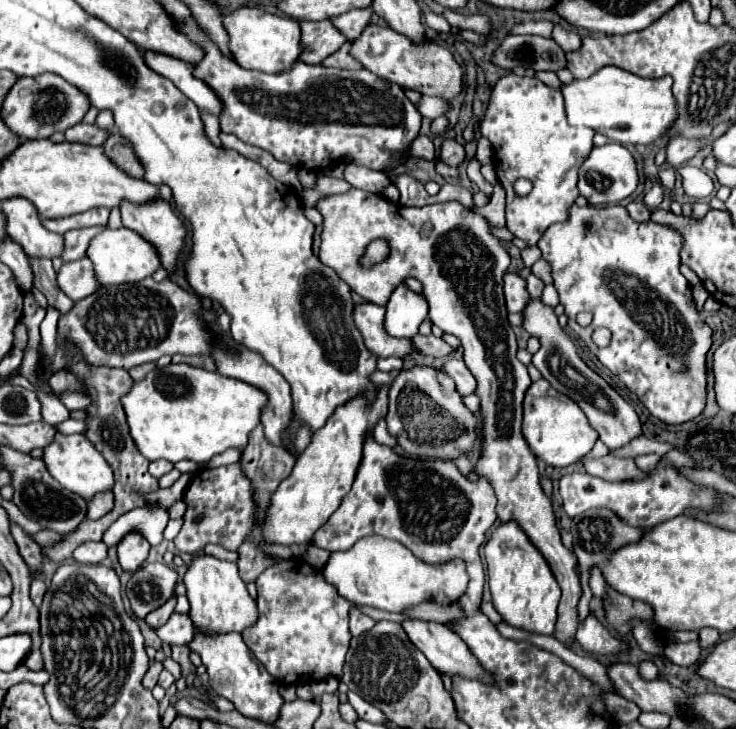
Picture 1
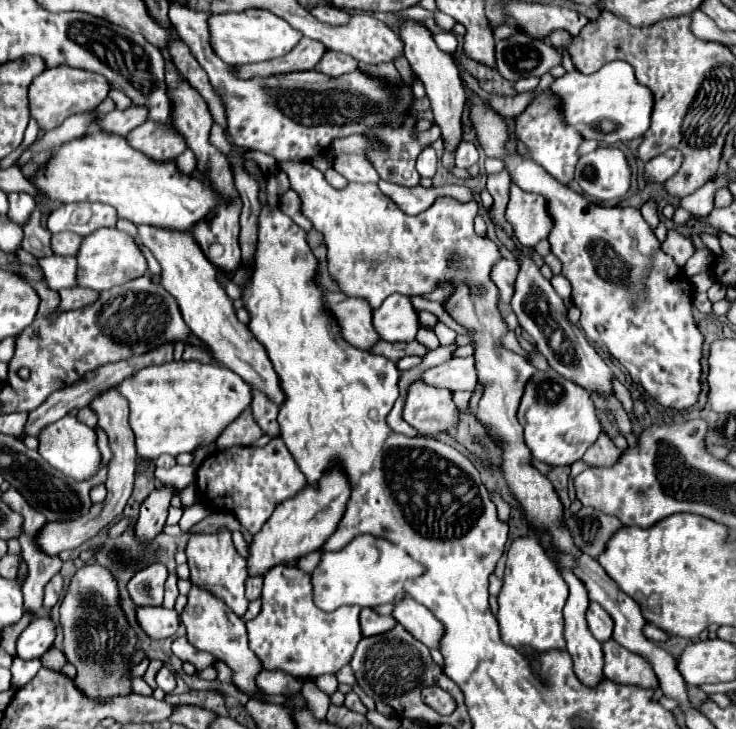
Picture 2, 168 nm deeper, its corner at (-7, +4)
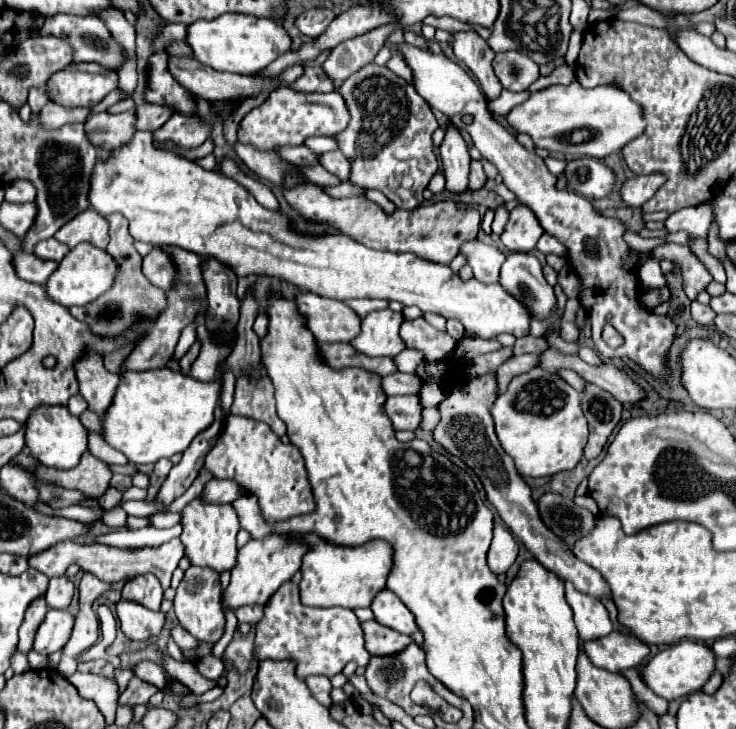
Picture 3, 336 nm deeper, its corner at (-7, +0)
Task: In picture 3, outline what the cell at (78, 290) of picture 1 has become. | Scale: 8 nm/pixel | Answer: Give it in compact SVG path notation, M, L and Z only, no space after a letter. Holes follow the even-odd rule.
M17 252L13 254L13 266L21 280L33 284L45 284L45 278L49 278L49 274L53 274L53 270L57 268L57 262L37 258L35 254Z

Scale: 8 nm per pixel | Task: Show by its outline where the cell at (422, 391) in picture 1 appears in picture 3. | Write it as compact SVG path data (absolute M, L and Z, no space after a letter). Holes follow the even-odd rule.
M415 394L387 398L383 410L389 416L395 430L417 430L421 420L421 404Z

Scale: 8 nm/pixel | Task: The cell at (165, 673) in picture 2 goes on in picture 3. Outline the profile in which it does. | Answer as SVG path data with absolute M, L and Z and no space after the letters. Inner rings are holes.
M145 660L145 662L135 664L135 666L133 666L133 674L135 674L137 678L149 682L149 684L155 684L157 688L165 688L165 684L167 684L167 678L165 678L161 666L157 666L155 662L147 662L147 660Z

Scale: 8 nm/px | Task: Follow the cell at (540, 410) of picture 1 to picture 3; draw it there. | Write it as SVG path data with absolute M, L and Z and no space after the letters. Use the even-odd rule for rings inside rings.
M533 368L515 376L507 390L493 402L491 416L503 450L515 460L519 474L525 478L553 476L571 470L583 458L589 428L581 414L581 398L579 392L555 372Z

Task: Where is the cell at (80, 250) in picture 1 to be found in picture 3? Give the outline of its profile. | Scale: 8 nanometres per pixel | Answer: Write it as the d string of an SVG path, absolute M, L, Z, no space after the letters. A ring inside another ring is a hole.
M49 238L49 240L41 240L35 244L33 248L33 254L43 258L43 260L55 260L55 262L61 262L61 258L69 252L69 248L61 242L57 242L55 238Z

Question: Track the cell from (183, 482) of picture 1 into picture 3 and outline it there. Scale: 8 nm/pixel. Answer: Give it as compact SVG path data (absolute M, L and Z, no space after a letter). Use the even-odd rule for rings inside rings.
M109 488L109 490L101 496L99 506L101 506L103 510L111 510L113 506L119 506L119 504L121 504L121 498L123 498L123 494L121 494L117 488Z

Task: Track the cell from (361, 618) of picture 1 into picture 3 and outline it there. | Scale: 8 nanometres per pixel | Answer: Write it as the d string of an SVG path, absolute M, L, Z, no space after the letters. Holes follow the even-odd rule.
M375 620L363 622L363 632L365 632L365 648L369 650L371 656L388 656L402 651L411 640L411 636L397 634L395 630L389 630L387 626L377 624Z

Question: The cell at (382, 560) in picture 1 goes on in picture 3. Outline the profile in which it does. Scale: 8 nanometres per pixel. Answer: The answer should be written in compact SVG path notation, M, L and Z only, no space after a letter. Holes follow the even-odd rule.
M313 532L297 534L297 540L307 546L303 556L301 574L301 602L305 606L329 608L367 608L377 590L385 588L385 578L393 564L393 548L387 542L367 542L363 546L339 546Z

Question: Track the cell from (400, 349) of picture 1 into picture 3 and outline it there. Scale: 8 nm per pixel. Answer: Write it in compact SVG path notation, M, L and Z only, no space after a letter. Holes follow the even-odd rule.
M299 292L295 304L317 342L351 342L357 336L361 318L343 302L313 292Z

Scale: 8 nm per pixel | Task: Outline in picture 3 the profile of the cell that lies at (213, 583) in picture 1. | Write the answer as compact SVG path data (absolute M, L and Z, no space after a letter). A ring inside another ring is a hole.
M201 496L191 500L181 510L181 540L185 542L185 556L193 566L209 566L217 572L231 570L237 562L237 546L235 536L239 532L239 516L233 504L209 504L203 502Z

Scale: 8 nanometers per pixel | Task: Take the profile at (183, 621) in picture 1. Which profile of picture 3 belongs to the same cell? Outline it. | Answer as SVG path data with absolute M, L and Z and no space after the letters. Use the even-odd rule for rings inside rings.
M119 600L115 604L115 614L123 634L131 640L149 640L157 636L165 622L163 612L151 612L149 608L129 600Z

